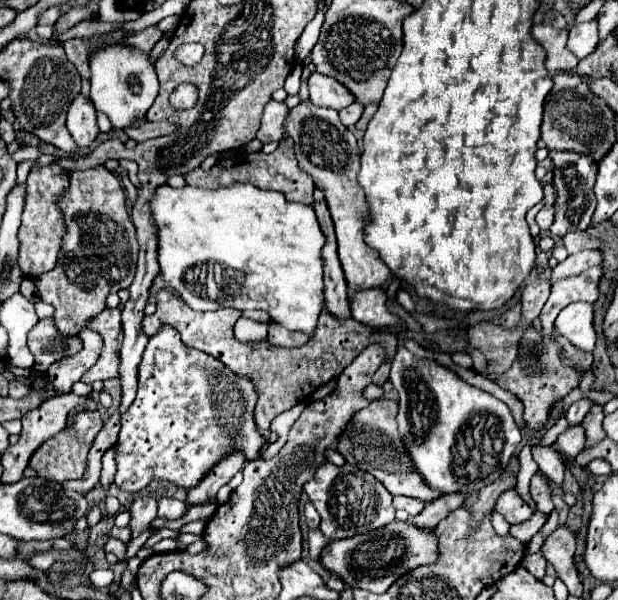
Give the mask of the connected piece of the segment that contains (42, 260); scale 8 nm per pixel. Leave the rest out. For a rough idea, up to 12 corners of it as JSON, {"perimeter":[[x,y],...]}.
{"perimeter":[[57,164],[31,168],[19,228],[25,278],[51,270],[63,236]]}

